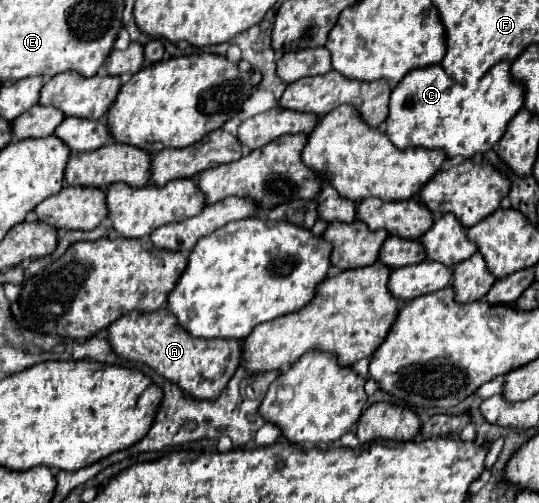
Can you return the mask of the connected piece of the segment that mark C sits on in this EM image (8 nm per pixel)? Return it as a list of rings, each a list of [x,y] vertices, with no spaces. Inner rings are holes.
[[[433,64],[429,68],[411,70],[391,92],[391,104],[389,104],[389,116],[385,120],[385,134],[391,138],[391,142],[399,148],[439,148],[445,150],[449,158],[463,156],[463,158],[475,158],[479,154],[485,154],[493,148],[493,144],[505,134],[505,128],[509,120],[523,108],[523,88],[511,80],[511,64],[495,64],[483,80],[477,82],[477,86],[467,84],[455,84],[445,72],[441,64]]]

